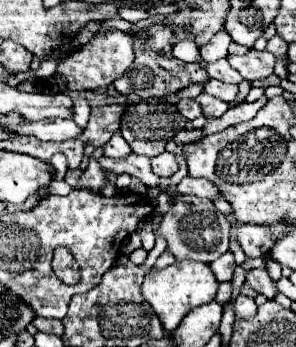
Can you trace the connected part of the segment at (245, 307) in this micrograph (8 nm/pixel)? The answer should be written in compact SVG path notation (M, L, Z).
M239 295L235 299L235 317L253 317L257 313L257 305L251 297Z

